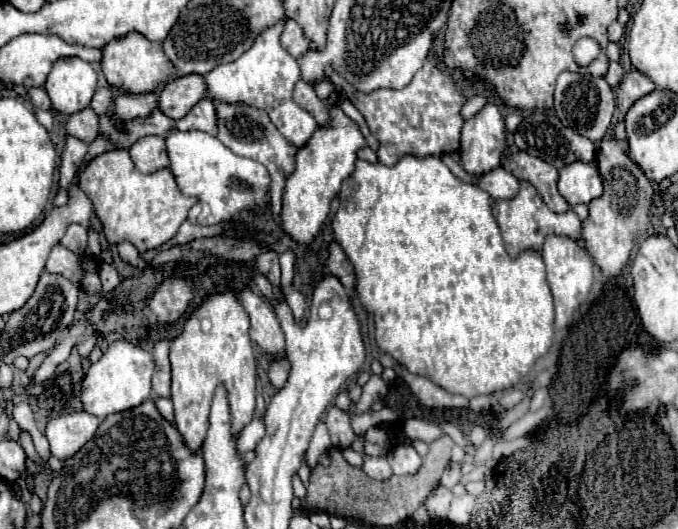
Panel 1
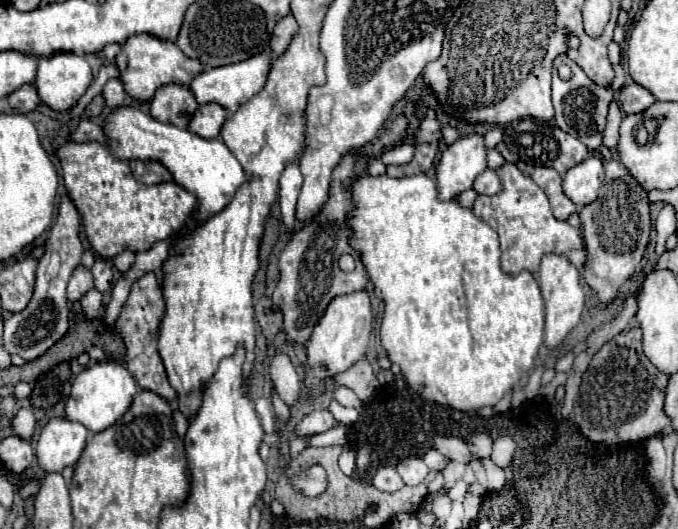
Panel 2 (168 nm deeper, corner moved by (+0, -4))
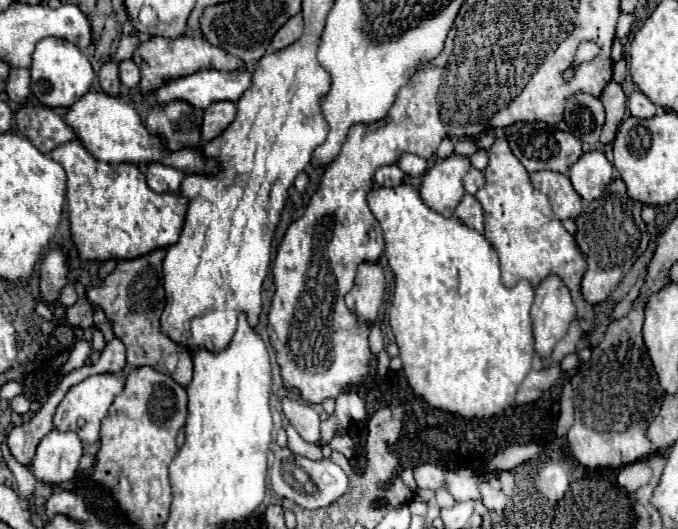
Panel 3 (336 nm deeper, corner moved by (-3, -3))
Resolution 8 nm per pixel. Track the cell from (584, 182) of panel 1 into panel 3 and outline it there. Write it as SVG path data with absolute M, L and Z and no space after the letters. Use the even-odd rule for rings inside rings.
M593 150L583 154L569 170L569 178L577 194L585 202L593 202L613 180L613 164L605 158L603 152Z

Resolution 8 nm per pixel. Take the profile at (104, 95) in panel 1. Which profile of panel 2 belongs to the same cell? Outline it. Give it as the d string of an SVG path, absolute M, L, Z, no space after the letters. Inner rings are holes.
M108 79L108 83L102 89L102 97L106 101L106 107L110 107L110 109L120 107L124 103L124 97L126 97L122 83L118 79Z

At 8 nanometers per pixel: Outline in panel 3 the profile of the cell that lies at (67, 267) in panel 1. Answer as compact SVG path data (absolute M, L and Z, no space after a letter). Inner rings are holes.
M157 248L145 256L117 262L115 270L103 280L101 286L89 288L89 302L103 308L105 316L111 320L115 336L127 348L129 366L153 366L155 370L169 374L181 386L187 386L193 374L191 350L183 344L173 342L161 332L161 312L165 308L165 288L163 288L163 258L165 248Z

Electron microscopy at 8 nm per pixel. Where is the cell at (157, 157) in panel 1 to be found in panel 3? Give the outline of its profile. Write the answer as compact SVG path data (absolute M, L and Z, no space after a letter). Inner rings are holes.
M153 162L147 168L147 184L149 188L153 188L153 192L179 192L179 184L181 184L183 172L165 164L157 164Z

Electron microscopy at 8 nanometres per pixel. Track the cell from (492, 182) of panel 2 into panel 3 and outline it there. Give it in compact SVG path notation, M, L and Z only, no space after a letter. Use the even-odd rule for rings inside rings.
M471 168L471 170L465 174L463 184L465 184L465 192L475 194L475 192L477 192L477 190L479 190L479 188L485 184L483 172L481 172L481 170L477 170L477 168Z

